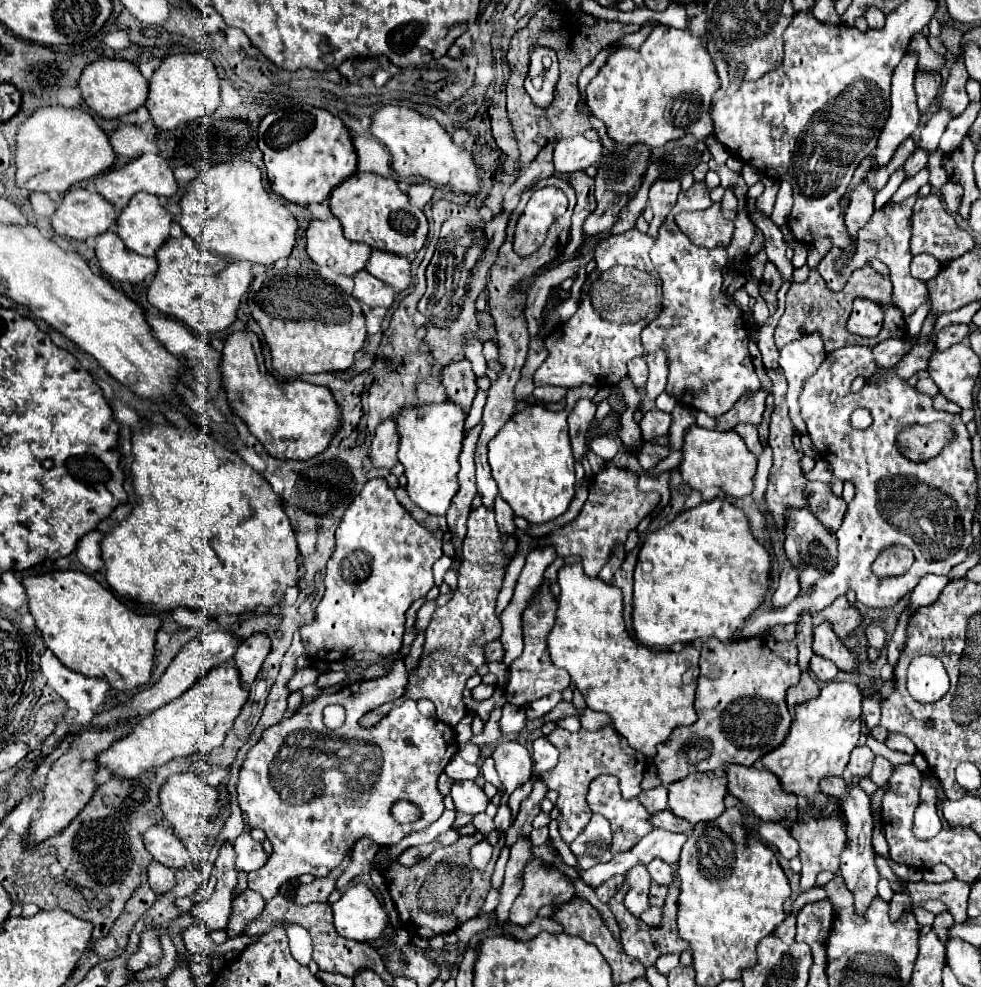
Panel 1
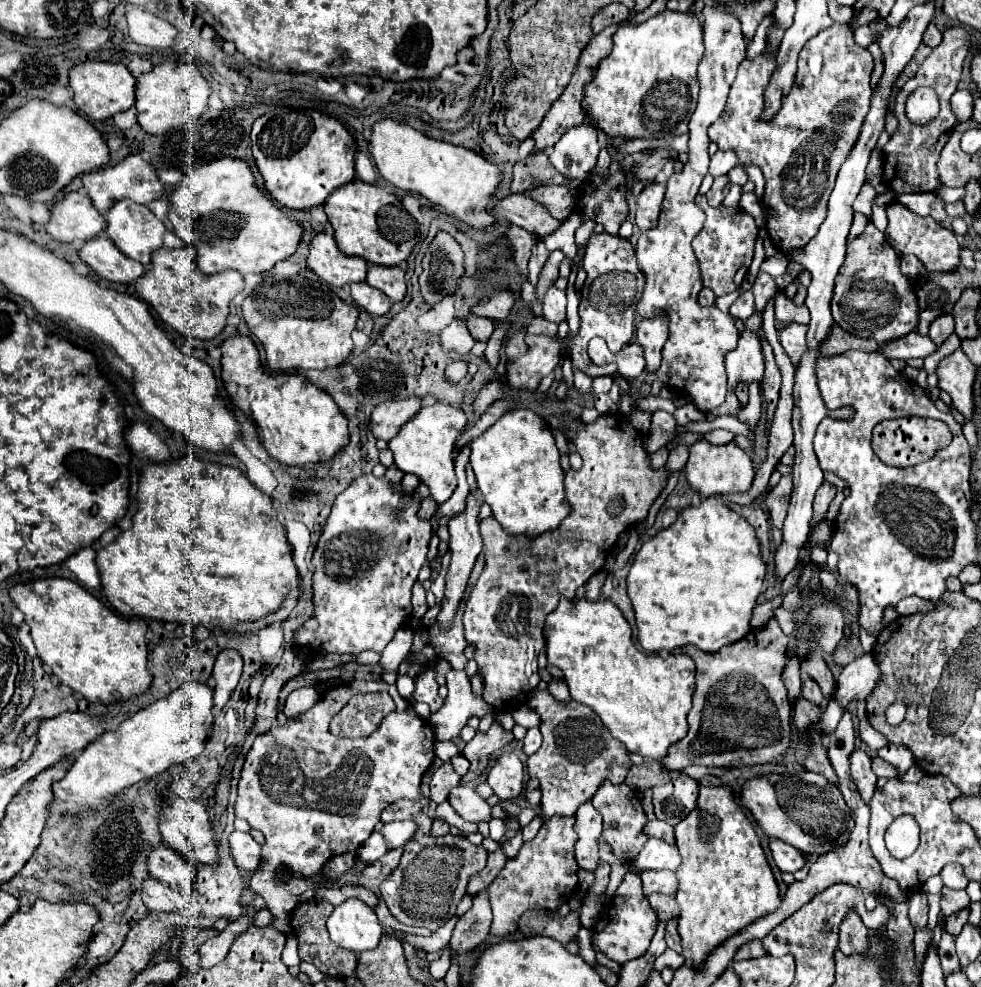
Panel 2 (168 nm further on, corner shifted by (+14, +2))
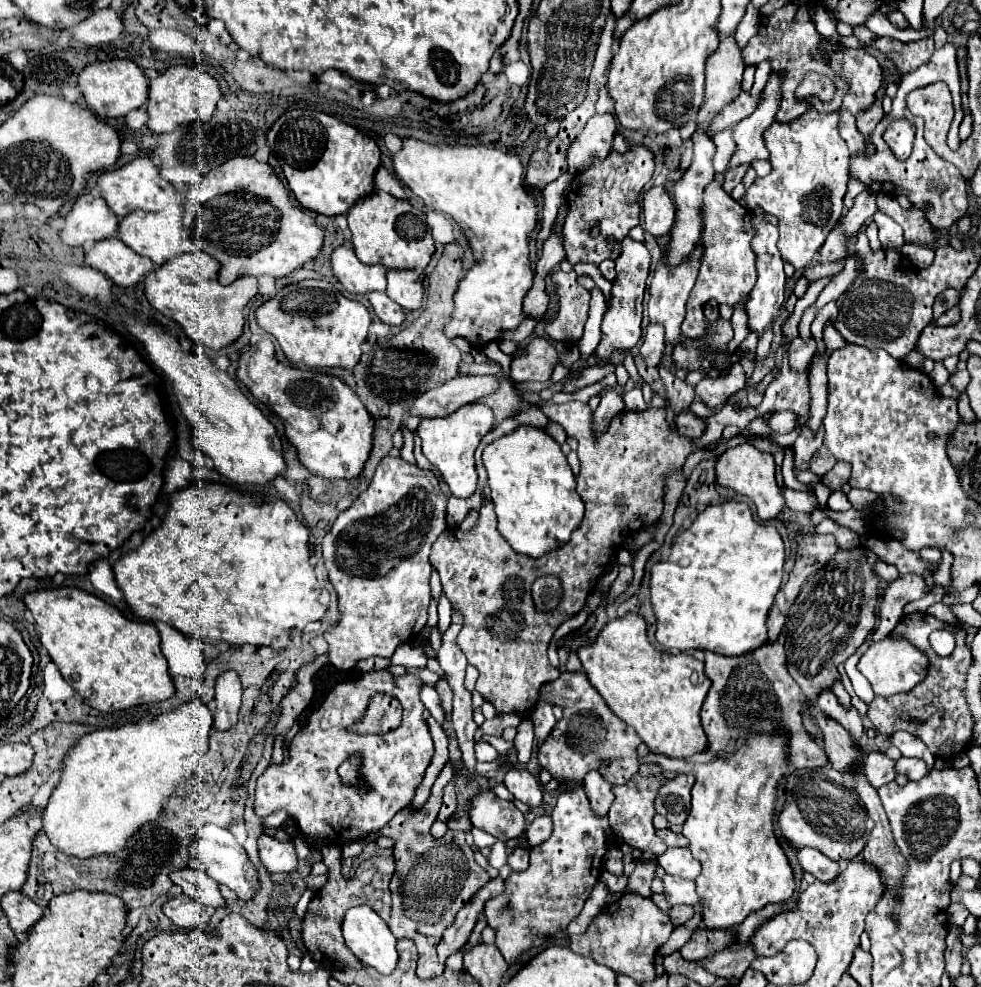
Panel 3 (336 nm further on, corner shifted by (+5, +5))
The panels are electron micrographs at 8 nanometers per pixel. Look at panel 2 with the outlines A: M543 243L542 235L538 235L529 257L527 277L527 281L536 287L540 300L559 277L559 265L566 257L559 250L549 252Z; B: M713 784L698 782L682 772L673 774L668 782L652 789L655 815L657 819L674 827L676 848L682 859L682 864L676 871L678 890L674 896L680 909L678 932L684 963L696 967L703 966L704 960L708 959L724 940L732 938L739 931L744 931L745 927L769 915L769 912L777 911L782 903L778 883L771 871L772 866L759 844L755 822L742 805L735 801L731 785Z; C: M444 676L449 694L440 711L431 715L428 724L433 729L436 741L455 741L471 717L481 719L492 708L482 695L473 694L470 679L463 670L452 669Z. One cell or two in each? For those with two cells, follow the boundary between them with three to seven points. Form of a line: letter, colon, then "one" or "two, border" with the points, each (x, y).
A: two, border (550, 252), (539, 272), (536, 287)
B: two, border (701, 783), (698, 787), (695, 806), (673, 826)
C: one

